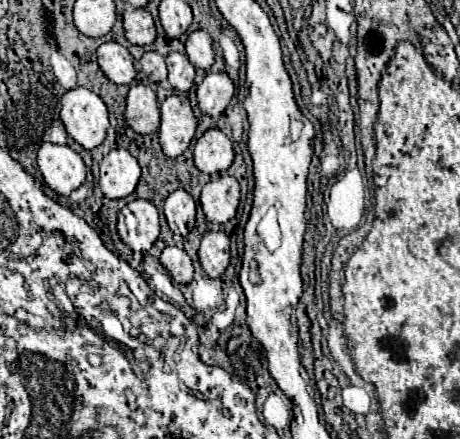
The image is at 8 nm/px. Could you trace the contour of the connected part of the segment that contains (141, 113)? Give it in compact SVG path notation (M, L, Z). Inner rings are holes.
M132 84L126 98L126 122L140 134L156 132L160 126L160 108L156 92L142 84Z

